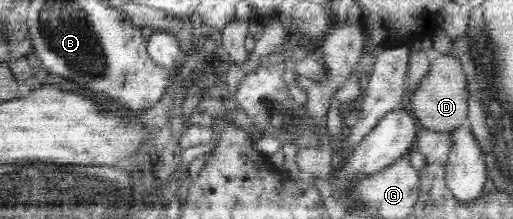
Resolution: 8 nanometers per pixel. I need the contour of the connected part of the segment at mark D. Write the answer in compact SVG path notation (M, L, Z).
M441 54L434 61L419 86L409 93L411 114L422 129L453 132L463 126L468 117L467 77L456 54Z

